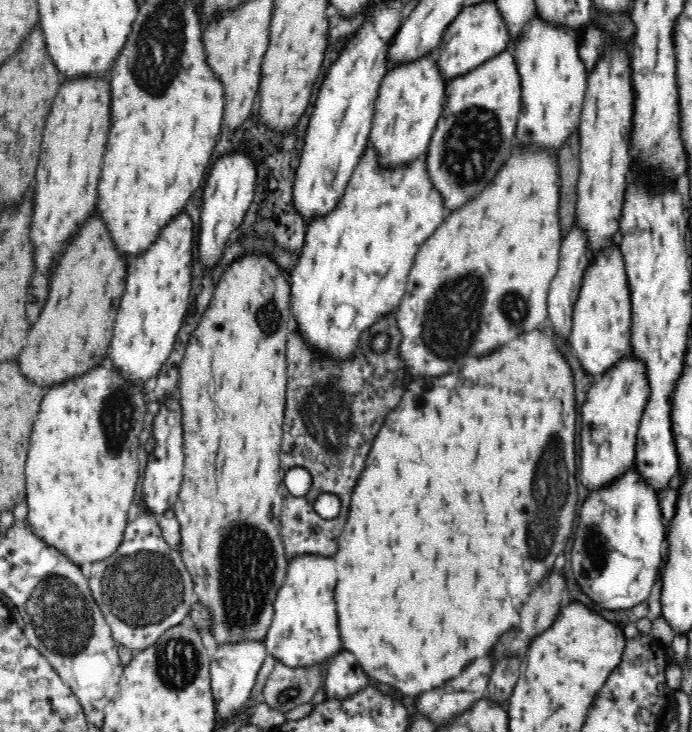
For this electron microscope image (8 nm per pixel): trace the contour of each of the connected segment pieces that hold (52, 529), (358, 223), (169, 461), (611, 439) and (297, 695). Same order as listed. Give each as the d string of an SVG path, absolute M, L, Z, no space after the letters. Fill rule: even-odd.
M104 362L96 364L92 370L86 370L86 374L76 376L76 378L68 378L64 382L45 386L46 394L41 400L36 420L34 421L31 436L29 438L29 451L25 464L26 494L28 514L27 519L36 536L42 537L48 545L56 547L62 551L62 554L68 555L70 560L78 563L82 568L86 569L96 561L102 561L103 558L110 556L120 546L123 539L124 529L128 522L128 506L134 502L134 492L138 486L138 478L140 478L140 468L138 468L138 456L136 456L136 448L138 448L138 436L142 430L142 422L146 412L146 392L145 387L134 384L134 381L128 381L116 365L110 362L110 366Z
M369 144L364 149L360 160L356 163L355 170L352 172L352 178L350 178L350 182L348 182L348 186L346 186L346 190L344 190L344 194L337 206L334 206L325 215L316 215L311 218L311 221L307 222L305 244L302 252L299 254L298 263L291 270L293 281L290 286L292 286L294 300L292 303L292 306L294 306L294 310L292 310L294 312L294 320L295 322L298 320L300 332L304 332L304 337L308 338L308 342L314 346L312 349L316 349L316 352L322 350L320 353L328 353L334 359L338 359L336 356L340 356L340 361L347 359L352 353L355 353L355 344L358 342L361 331L376 323L379 318L383 317L384 313L388 313L390 310L397 310L399 307L416 254L418 254L424 242L435 233L436 227L444 220L447 211L446 206L444 206L444 196L440 194L436 186L433 186L431 175L426 166L428 161L426 160L427 153L424 153L421 157L413 158L402 165L388 165L384 167L384 165L380 165L380 155L378 155L372 144Z
M179 395L169 396L160 402L158 412L152 421L151 436L156 442L156 446L147 458L142 490L148 511L152 511L154 515L158 516L173 506L183 479L185 452L183 450L182 405L180 405Z
M636 353L622 354L589 386L585 404L580 408L582 424L580 438L580 480L588 490L599 489L618 477L634 464L637 450L637 432L642 414L650 398L650 384L646 365Z
M276 661L263 688L262 702L286 714L303 702L312 701L312 696L323 685L324 673L321 664L291 668Z

